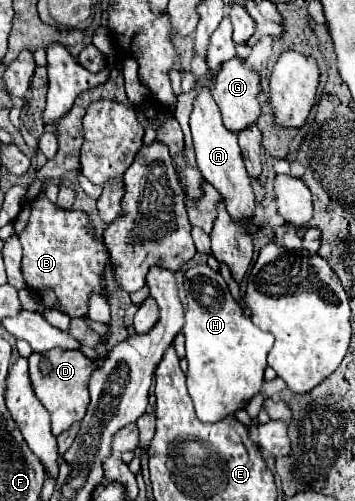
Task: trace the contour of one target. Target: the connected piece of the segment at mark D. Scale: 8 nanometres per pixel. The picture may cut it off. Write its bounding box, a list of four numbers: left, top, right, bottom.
[29,349,97,435]

